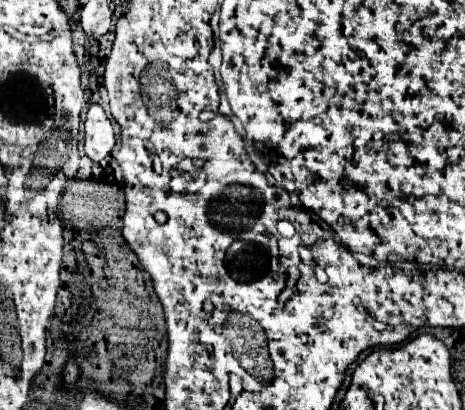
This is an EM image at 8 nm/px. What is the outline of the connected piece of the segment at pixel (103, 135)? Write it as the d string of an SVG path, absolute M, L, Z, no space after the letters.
M91 104L85 120L85 154L93 162L101 162L105 156L111 154L113 146L115 134L105 110L99 104Z

